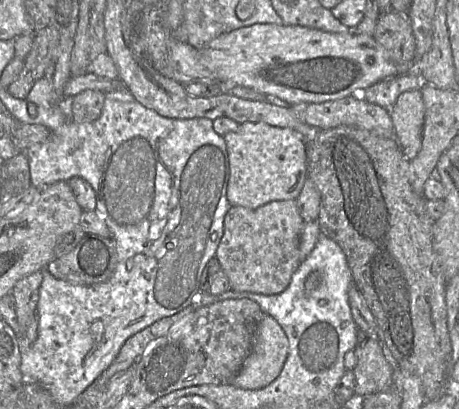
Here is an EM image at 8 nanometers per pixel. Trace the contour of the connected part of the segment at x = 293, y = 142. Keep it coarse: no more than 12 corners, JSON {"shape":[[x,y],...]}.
{"shape":[[245,122],[223,136],[231,206],[296,200],[306,142]]}

